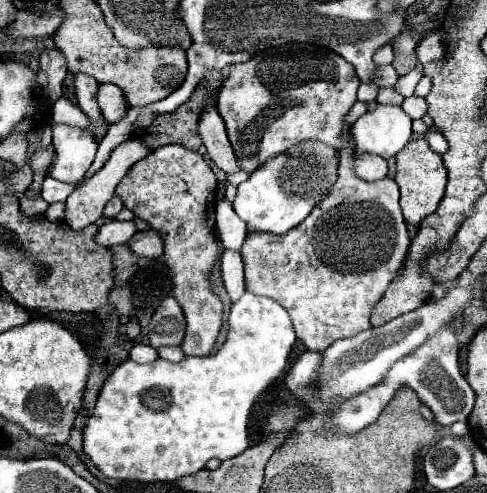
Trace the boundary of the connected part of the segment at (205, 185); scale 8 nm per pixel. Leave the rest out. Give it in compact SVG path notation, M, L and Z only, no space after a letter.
M179 144L157 148L139 166L133 166L119 182L115 194L137 218L163 232L165 264L173 276L173 294L187 318L187 332L181 344L187 356L207 356L221 330L223 304L209 288L209 270L219 256L215 240L215 190L217 178L199 152Z

